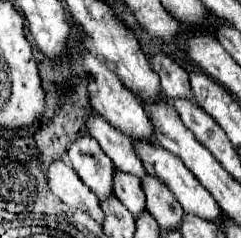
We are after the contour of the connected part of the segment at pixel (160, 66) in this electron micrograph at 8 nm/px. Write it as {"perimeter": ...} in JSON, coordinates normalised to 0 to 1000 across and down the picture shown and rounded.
{"perimeter":[[[647,231],[631,248],[639,298],[664,315],[672,340],[672,374],[689,391],[689,408],[722,408],[722,416],[780,416],[797,433],[813,433],[797,366],[788,366],[788,332],[780,307],[730,273],[705,239],[689,231]]]}

